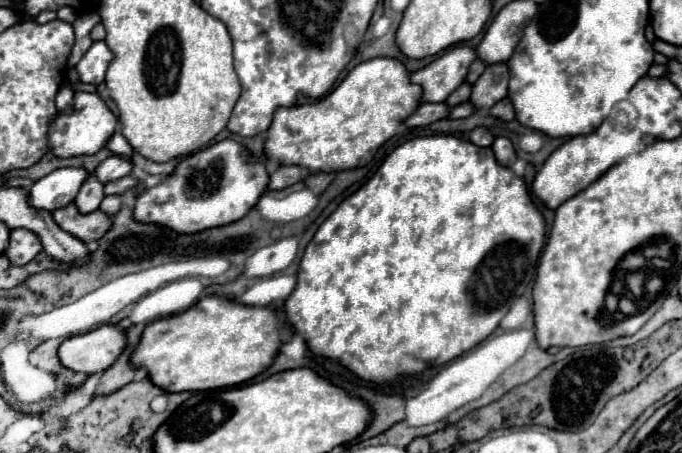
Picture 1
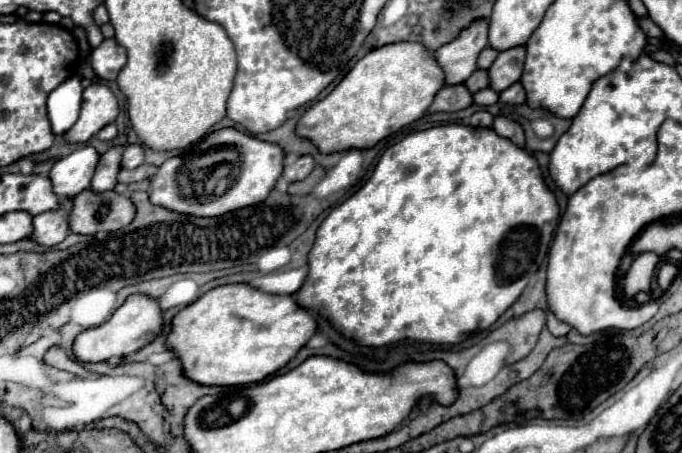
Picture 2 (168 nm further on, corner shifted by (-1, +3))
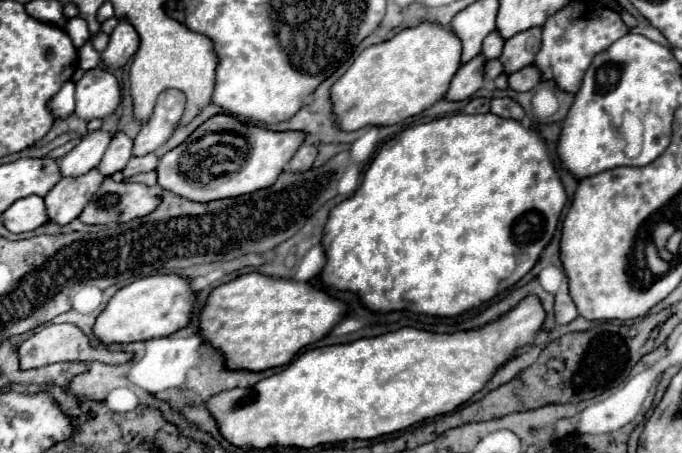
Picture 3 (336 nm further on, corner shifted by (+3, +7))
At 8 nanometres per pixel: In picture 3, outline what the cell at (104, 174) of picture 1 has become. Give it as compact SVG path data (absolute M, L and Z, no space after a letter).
M168 89L158 97L156 109L154 109L150 121L142 127L142 131L134 139L132 153L136 157L152 153L164 141L168 141L168 137L174 133L176 123L180 121L180 115L184 111L184 103L186 103L184 95L176 89Z

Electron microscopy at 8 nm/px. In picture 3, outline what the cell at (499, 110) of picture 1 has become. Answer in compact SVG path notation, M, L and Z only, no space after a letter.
M528 65L508 77L508 87L514 91L530 91L540 83L540 73L534 65Z

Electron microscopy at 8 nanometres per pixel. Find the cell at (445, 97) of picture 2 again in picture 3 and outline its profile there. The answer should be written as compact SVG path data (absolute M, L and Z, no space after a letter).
M478 55L470 63L462 65L458 69L458 73L452 77L450 89L444 95L444 99L446 101L462 101L462 99L472 97L484 83L484 77L482 77L484 63L486 63L486 59L482 55Z

